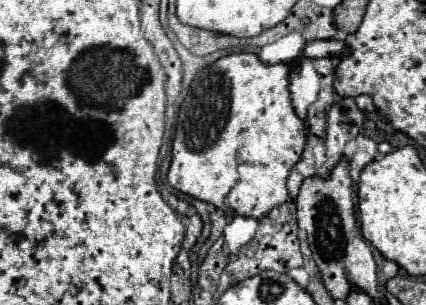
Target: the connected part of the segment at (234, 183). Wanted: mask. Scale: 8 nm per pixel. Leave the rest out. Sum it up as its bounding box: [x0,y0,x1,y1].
[167,40,348,218]

